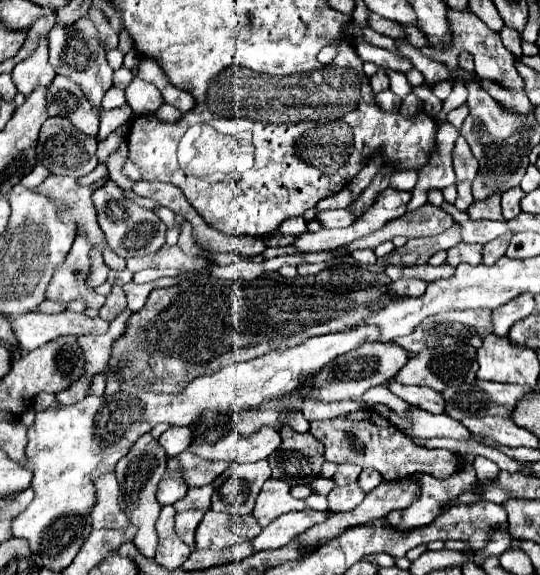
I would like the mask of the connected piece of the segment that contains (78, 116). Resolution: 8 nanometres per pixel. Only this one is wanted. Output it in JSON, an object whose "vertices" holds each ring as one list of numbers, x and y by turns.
{"vertices":[[56,75,48,87,46,99,50,117,68,117,82,133,92,137,98,135,100,113,92,109,90,101,74,81,64,75]]}

